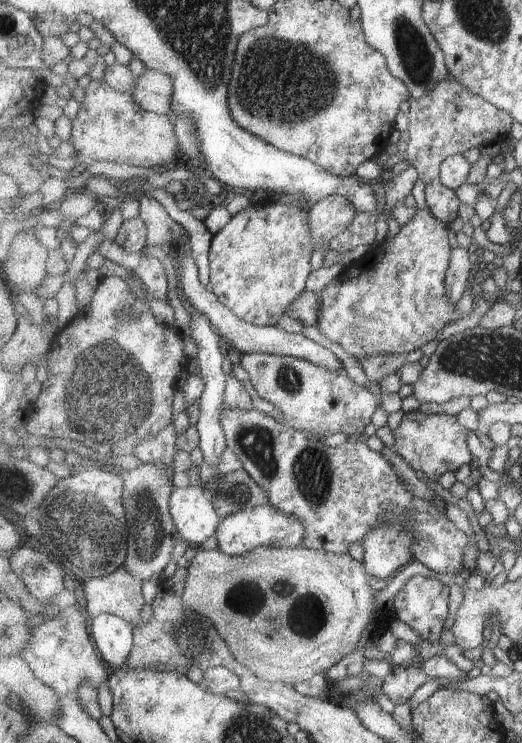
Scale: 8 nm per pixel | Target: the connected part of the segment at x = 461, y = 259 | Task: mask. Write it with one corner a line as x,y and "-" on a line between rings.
457,247
453,250
450,258
450,265
445,279
448,297
454,303
457,300
461,300
465,290
467,290
467,286
471,286
470,276
474,263
469,260
469,253
467,249

